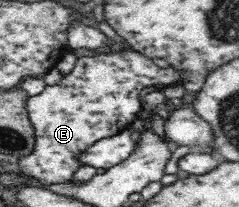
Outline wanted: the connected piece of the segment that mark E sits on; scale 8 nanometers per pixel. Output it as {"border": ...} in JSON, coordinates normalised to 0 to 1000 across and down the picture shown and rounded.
{"border":[[[552,237],[477,256],[423,256],[322,275],[314,329],[276,357],[243,406],[201,415],[163,459],[126,464],[109,527],[142,628],[142,725],[130,744],[79,763],[92,845],[188,889],[289,879],[339,812],[339,744],[356,744],[406,681],[456,667],[540,618],[577,570],[594,527],[590,444],[632,415],[720,415],[757,396],[762,362],[741,333],[707,319],[674,329],[640,290],[594,271]]]}

